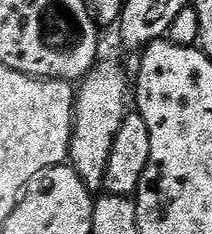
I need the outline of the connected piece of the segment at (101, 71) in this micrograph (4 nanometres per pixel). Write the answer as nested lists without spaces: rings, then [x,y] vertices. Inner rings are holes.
[[[101,62],[84,76],[76,91],[76,109],[72,116],[72,136],[67,162],[82,177],[88,190],[96,193],[103,188],[110,149],[130,107],[130,79],[120,67]],[[81,86],[81,87],[80,87]],[[128,107],[128,108],[127,108]]]

